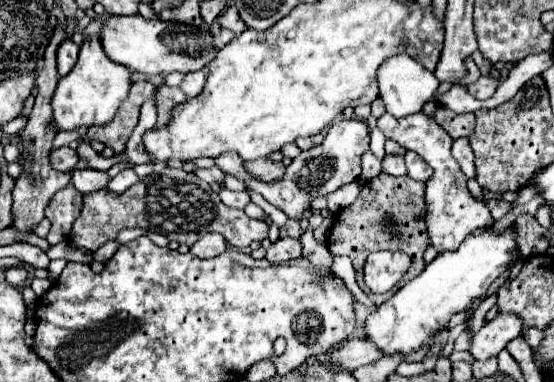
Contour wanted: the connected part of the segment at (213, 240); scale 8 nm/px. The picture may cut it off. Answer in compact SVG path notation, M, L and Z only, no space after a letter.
M211 233L211 235L205 235L203 239L199 239L191 247L191 253L197 255L197 257L201 257L201 259L209 259L209 257L221 255L225 249L227 249L227 241L223 239L223 235Z

